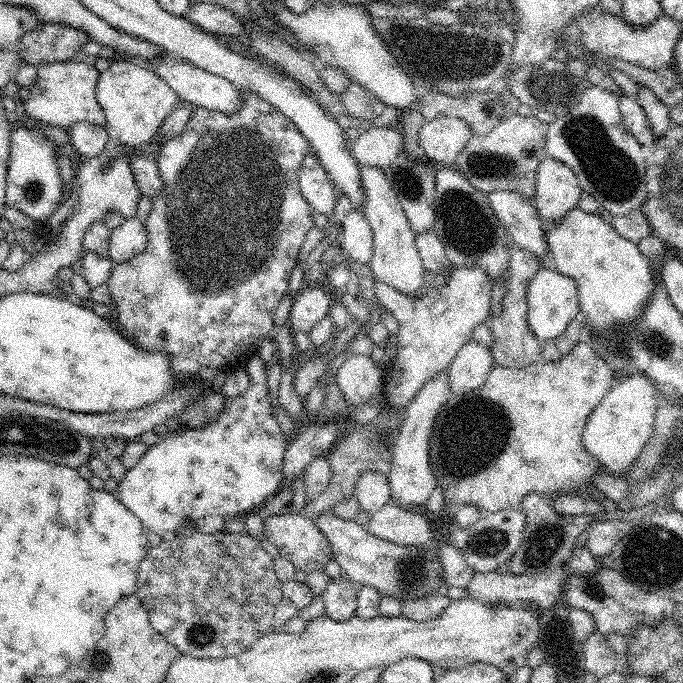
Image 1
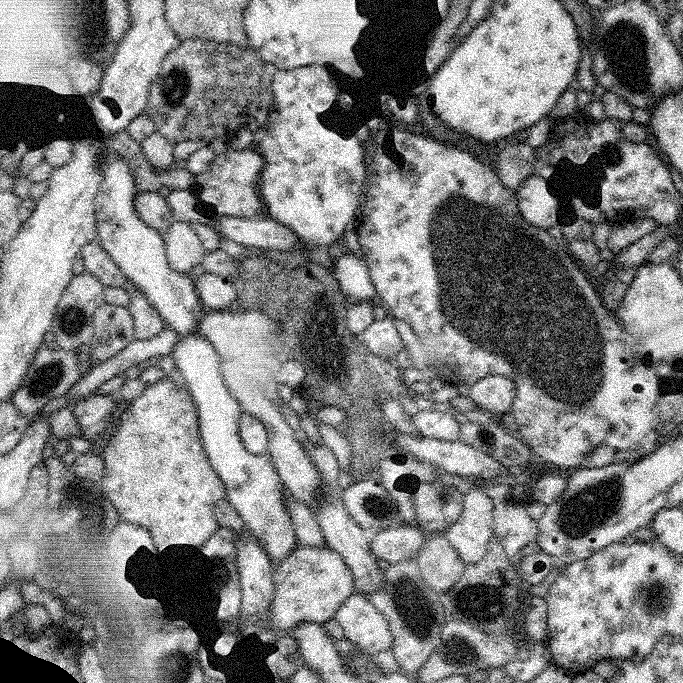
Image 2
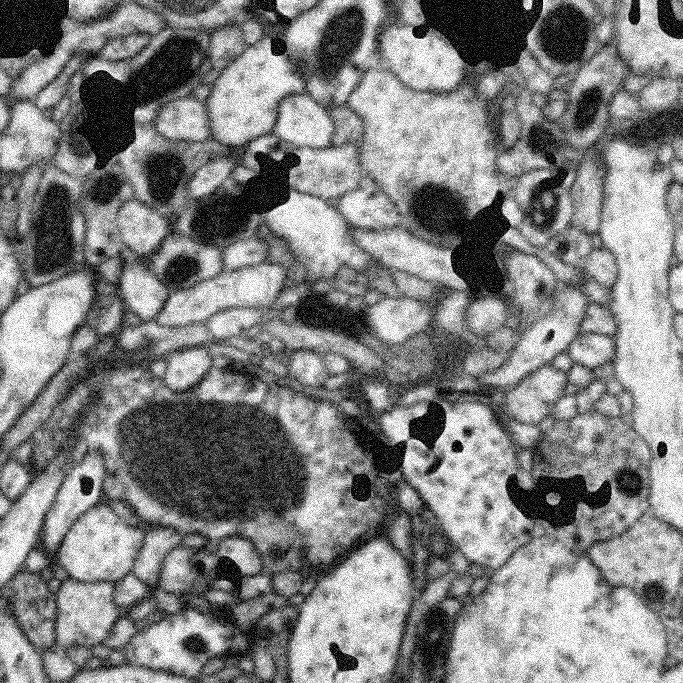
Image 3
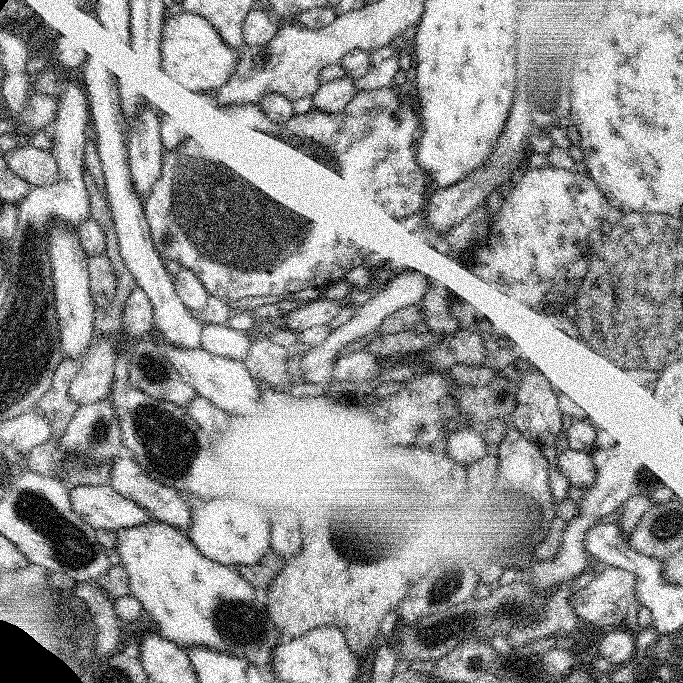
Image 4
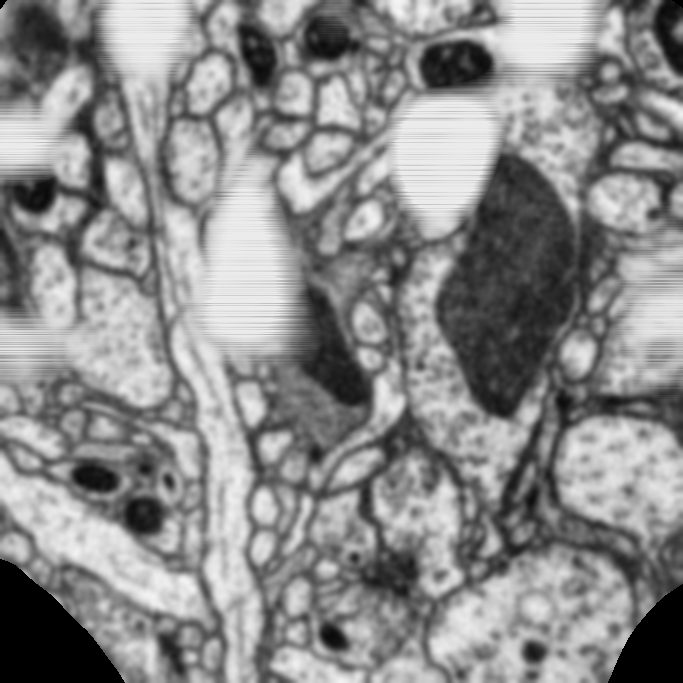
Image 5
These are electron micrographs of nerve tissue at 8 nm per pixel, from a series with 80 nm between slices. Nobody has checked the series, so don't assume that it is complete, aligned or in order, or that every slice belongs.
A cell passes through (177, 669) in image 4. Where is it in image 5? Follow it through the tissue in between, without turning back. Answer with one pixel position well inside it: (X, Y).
(71, 163)

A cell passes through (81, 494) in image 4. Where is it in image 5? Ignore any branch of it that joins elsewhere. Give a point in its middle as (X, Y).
(209, 82)

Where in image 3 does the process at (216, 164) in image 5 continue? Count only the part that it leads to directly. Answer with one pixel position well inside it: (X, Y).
(242, 104)

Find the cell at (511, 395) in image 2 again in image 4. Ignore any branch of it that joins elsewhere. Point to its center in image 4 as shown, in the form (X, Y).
(192, 295)

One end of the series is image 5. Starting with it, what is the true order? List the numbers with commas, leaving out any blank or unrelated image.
5, 2, 3, 1, 4

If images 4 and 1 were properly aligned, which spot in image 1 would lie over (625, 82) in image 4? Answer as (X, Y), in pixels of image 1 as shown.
(20, 515)

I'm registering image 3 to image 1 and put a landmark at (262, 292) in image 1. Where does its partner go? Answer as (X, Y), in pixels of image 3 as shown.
(290, 419)

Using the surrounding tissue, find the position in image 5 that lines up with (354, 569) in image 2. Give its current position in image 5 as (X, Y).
(226, 145)

